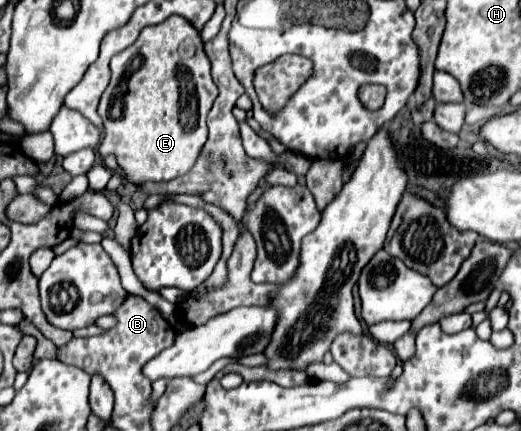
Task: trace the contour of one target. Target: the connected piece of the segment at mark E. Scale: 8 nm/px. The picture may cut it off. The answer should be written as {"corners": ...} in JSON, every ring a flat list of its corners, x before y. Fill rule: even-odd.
{"corners":[[169,16,161,24,145,26,133,46,125,48,111,60,111,82,99,102,99,116,105,132,97,152,101,158,113,154,123,170,123,178,137,188,145,182,169,182,183,176,193,168,207,140,205,118,215,98,217,86,211,78,211,62,203,50,203,40,197,28,181,16]]}

